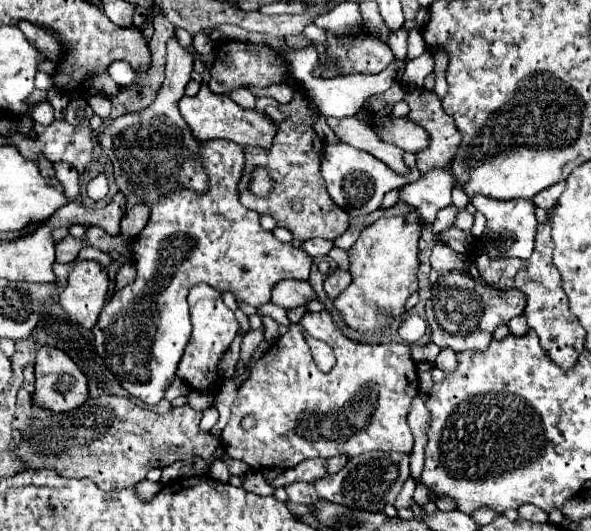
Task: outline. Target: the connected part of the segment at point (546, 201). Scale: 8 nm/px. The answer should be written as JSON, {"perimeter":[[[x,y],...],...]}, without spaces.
{"perimeter":[[[564,182],[556,184],[556,186],[550,186],[548,190],[544,190],[544,194],[536,194],[536,198],[532,198],[532,202],[534,202],[538,208],[548,210],[548,208],[552,208],[552,206],[558,202],[562,190],[564,190]]]}

